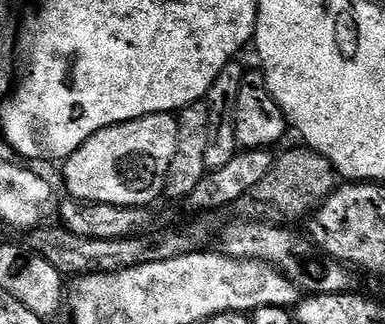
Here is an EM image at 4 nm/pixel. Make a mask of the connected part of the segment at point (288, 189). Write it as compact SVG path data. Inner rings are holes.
M298 145L296 149L280 153L268 175L254 185L249 194L249 216L259 223L281 227L293 225L314 209L319 210L337 187L338 174L331 158L324 157L308 146Z

